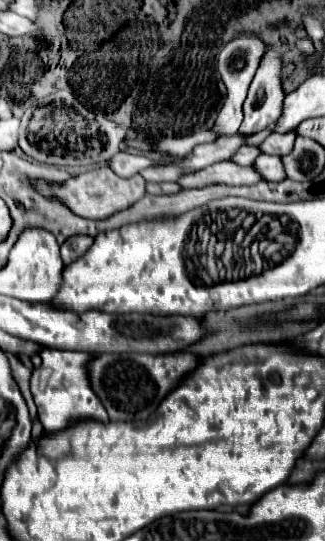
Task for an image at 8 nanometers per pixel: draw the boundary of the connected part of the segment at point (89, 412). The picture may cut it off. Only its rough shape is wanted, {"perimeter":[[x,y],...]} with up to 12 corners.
{"perimeter":[[41,351],[31,393],[45,431],[109,421],[83,351]]}

